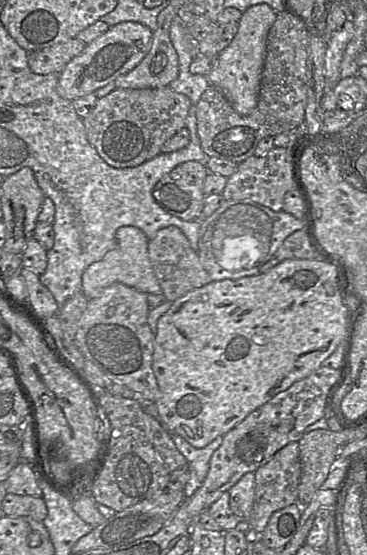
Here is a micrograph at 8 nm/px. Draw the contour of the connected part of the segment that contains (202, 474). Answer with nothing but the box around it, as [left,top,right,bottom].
[173,435,224,494]

